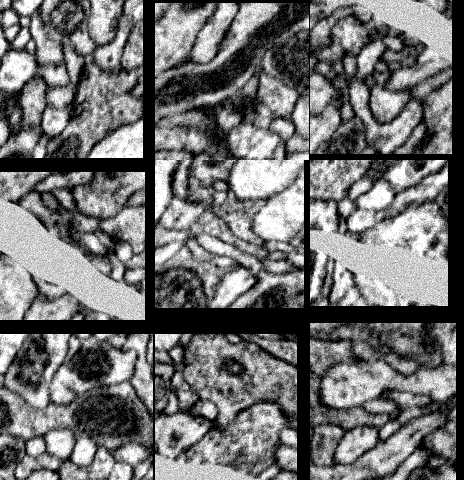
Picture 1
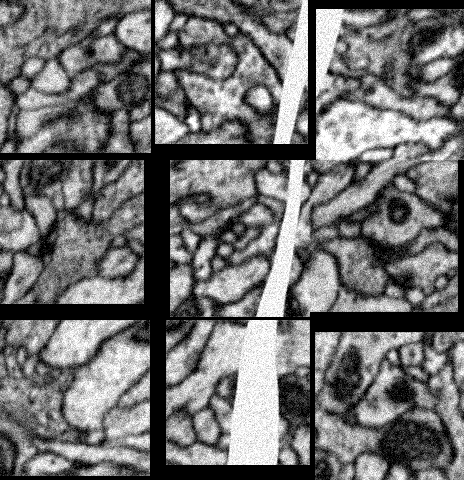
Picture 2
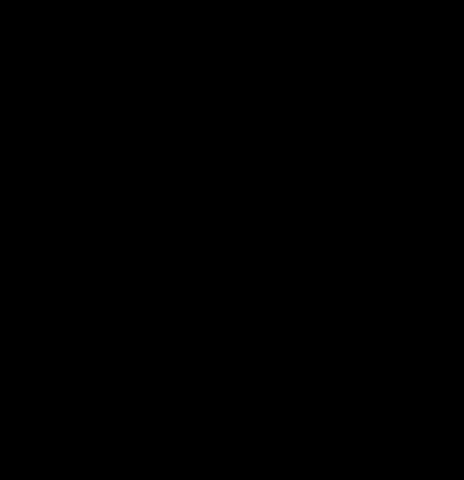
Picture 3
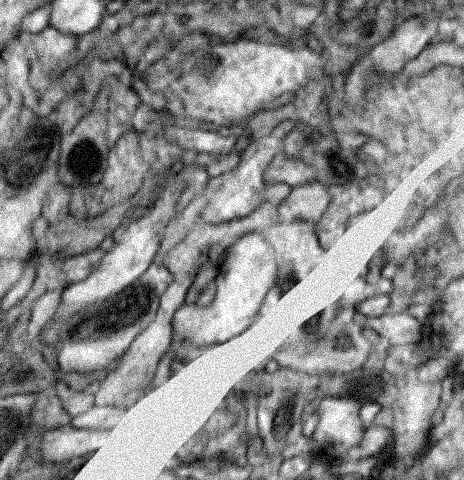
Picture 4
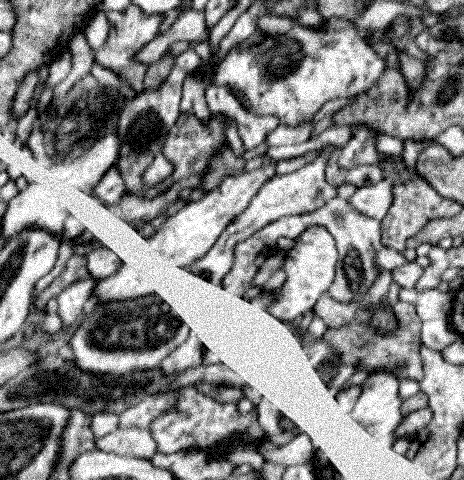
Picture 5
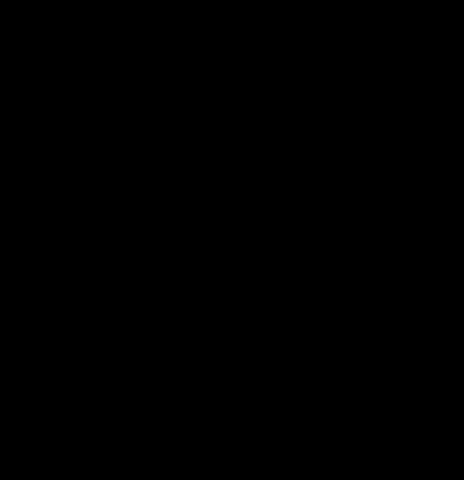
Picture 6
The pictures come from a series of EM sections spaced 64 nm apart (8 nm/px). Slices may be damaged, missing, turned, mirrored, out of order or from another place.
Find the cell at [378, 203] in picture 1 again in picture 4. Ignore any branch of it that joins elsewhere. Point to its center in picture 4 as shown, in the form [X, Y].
[18, 66]

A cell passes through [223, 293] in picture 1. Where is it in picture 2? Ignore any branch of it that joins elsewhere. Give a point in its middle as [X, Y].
[42, 463]

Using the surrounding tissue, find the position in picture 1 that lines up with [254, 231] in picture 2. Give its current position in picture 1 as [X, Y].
[403, 50]

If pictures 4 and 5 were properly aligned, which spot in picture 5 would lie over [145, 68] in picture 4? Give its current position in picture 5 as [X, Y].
[227, 47]

